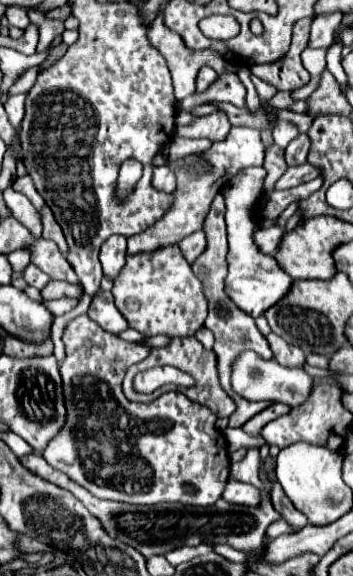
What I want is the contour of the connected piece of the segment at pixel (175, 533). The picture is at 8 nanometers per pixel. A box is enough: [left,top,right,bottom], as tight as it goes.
[21,449,281,559]

